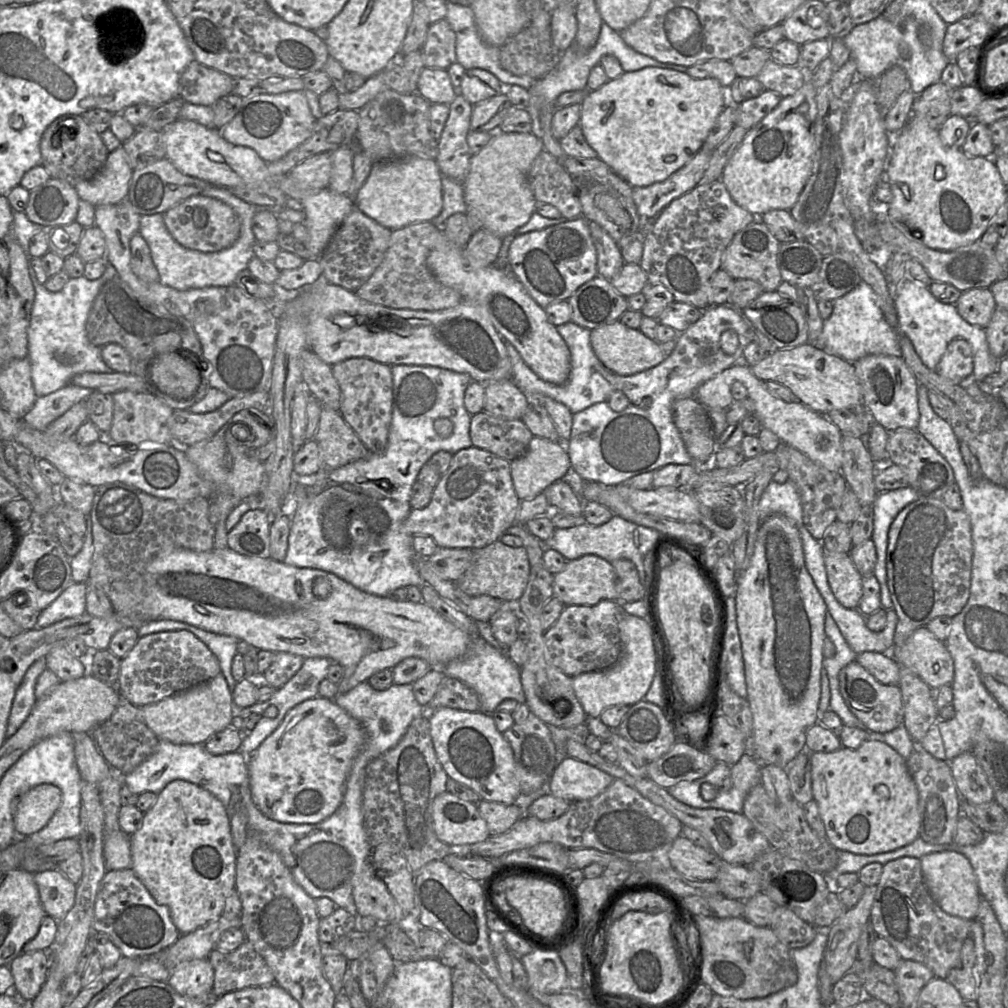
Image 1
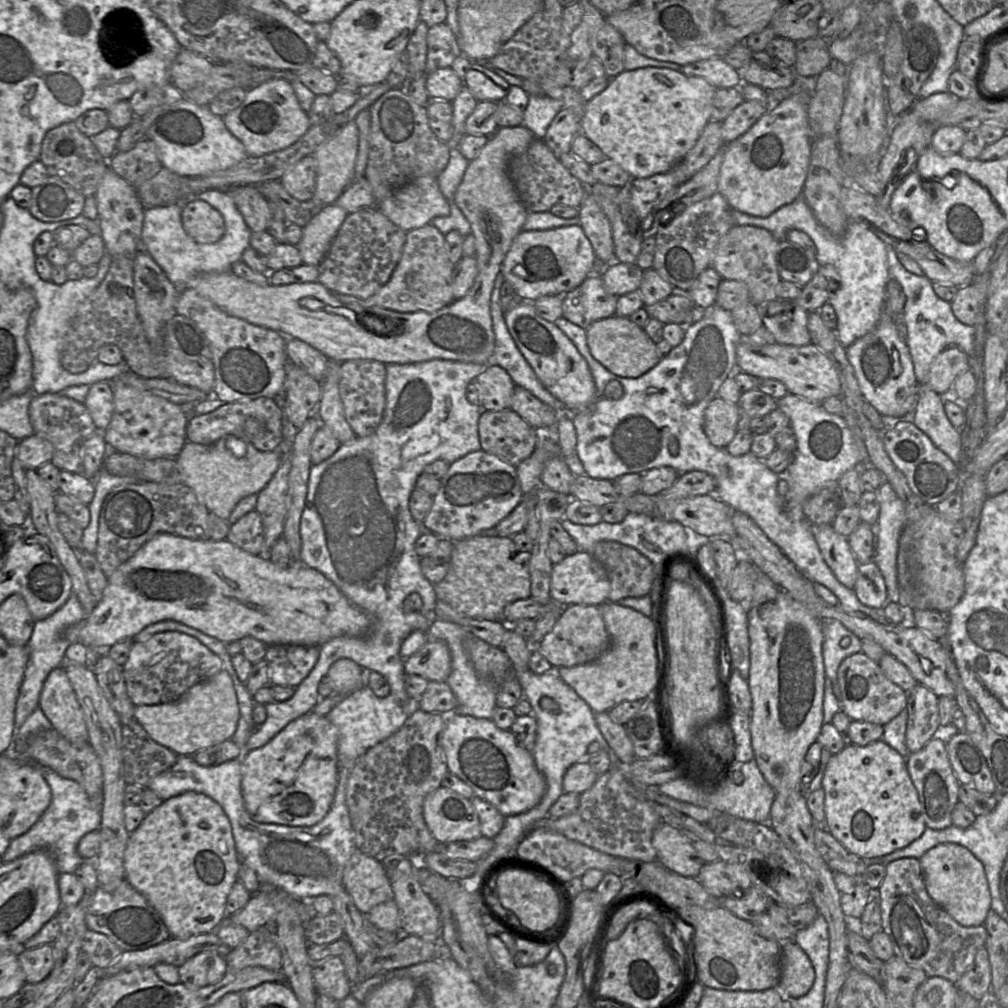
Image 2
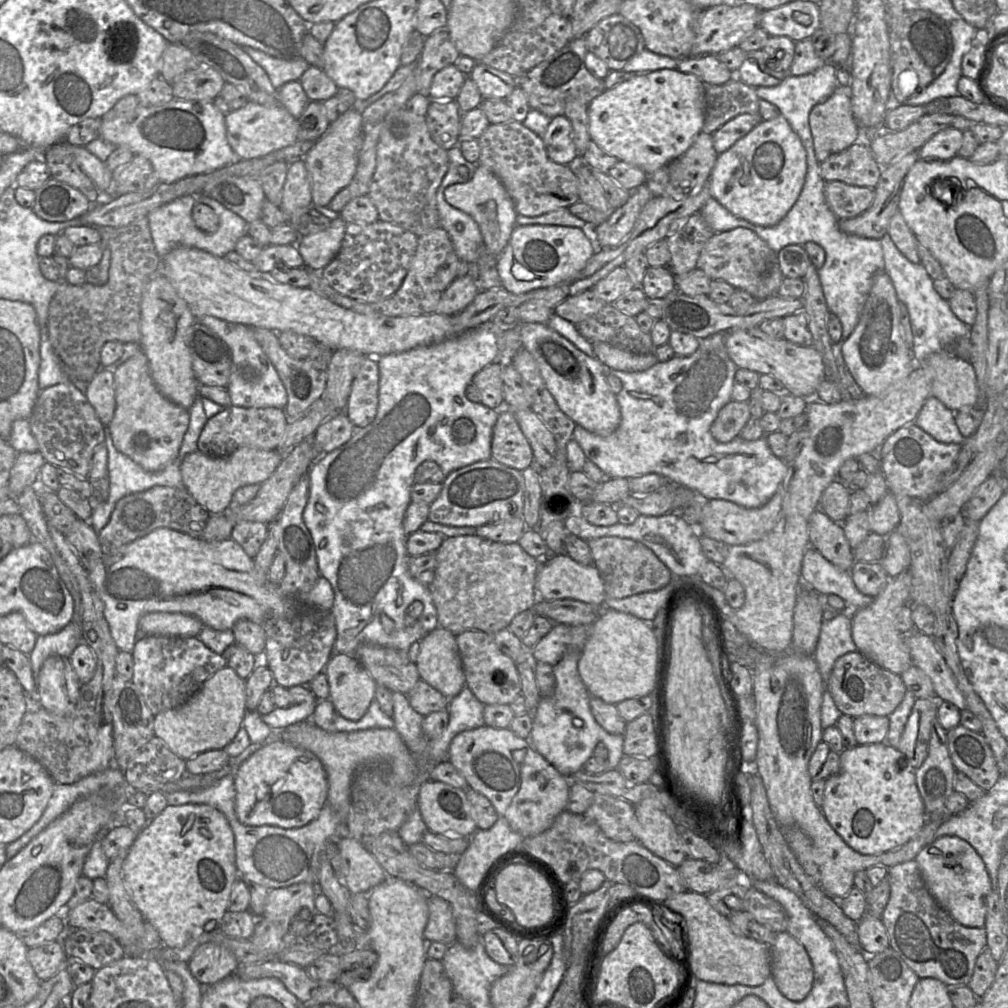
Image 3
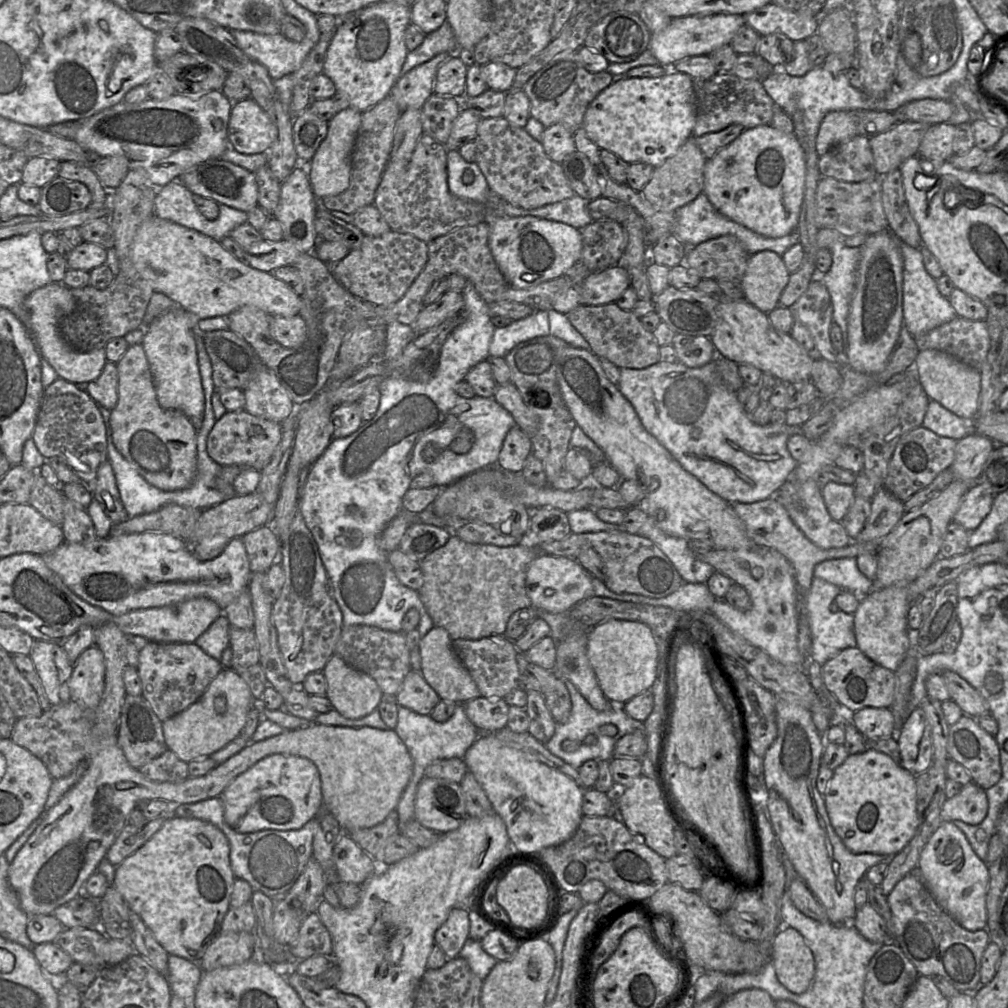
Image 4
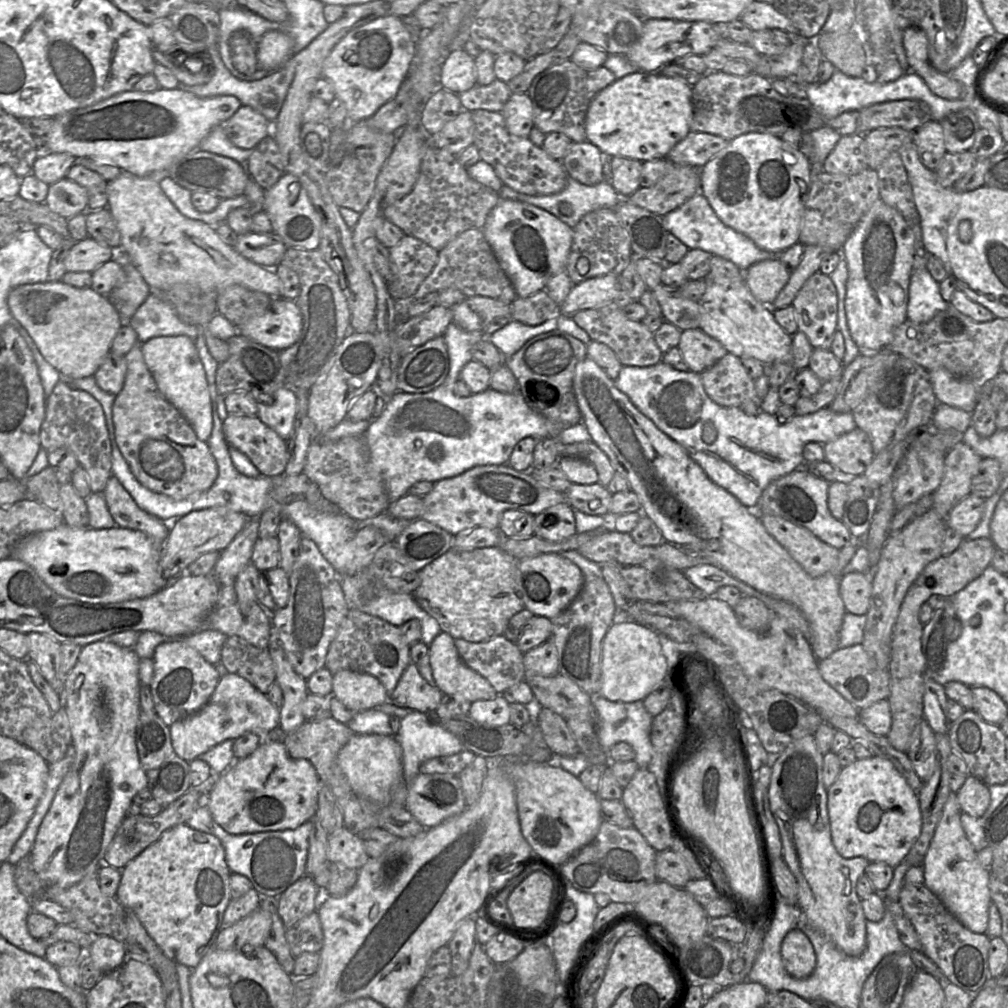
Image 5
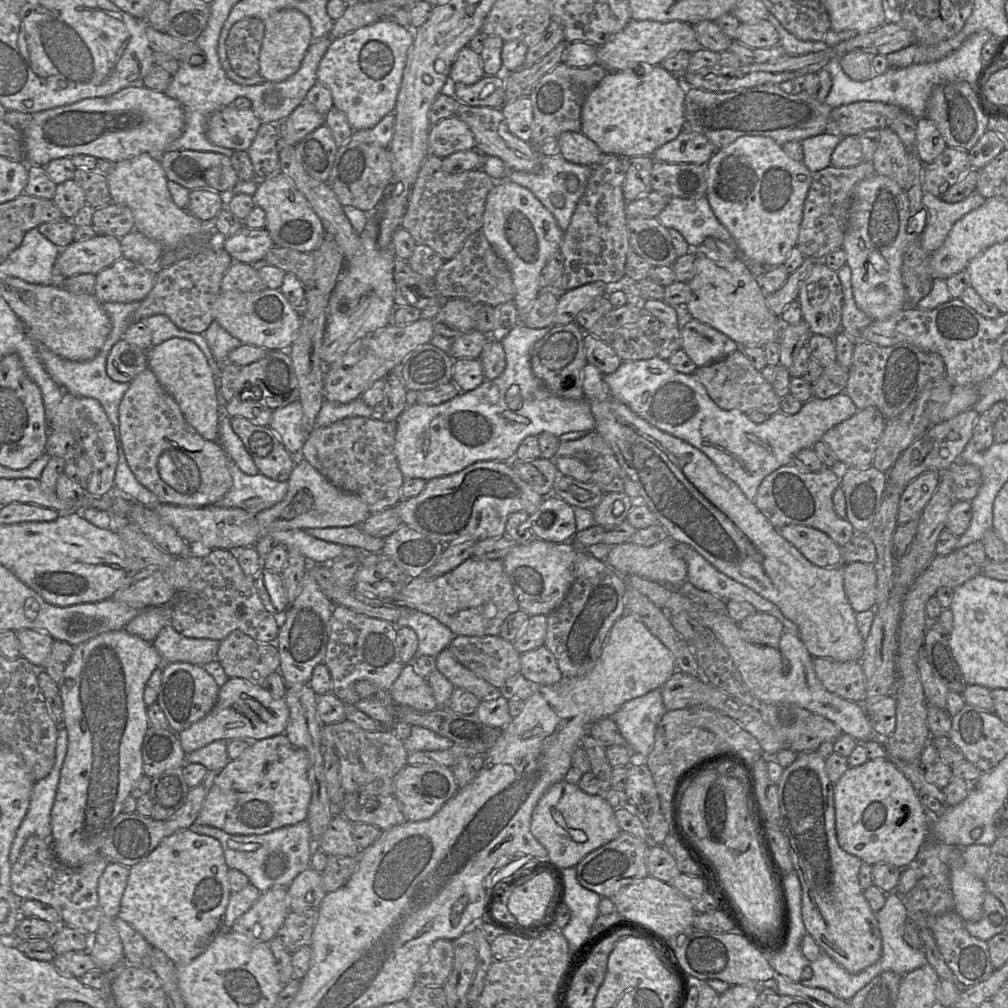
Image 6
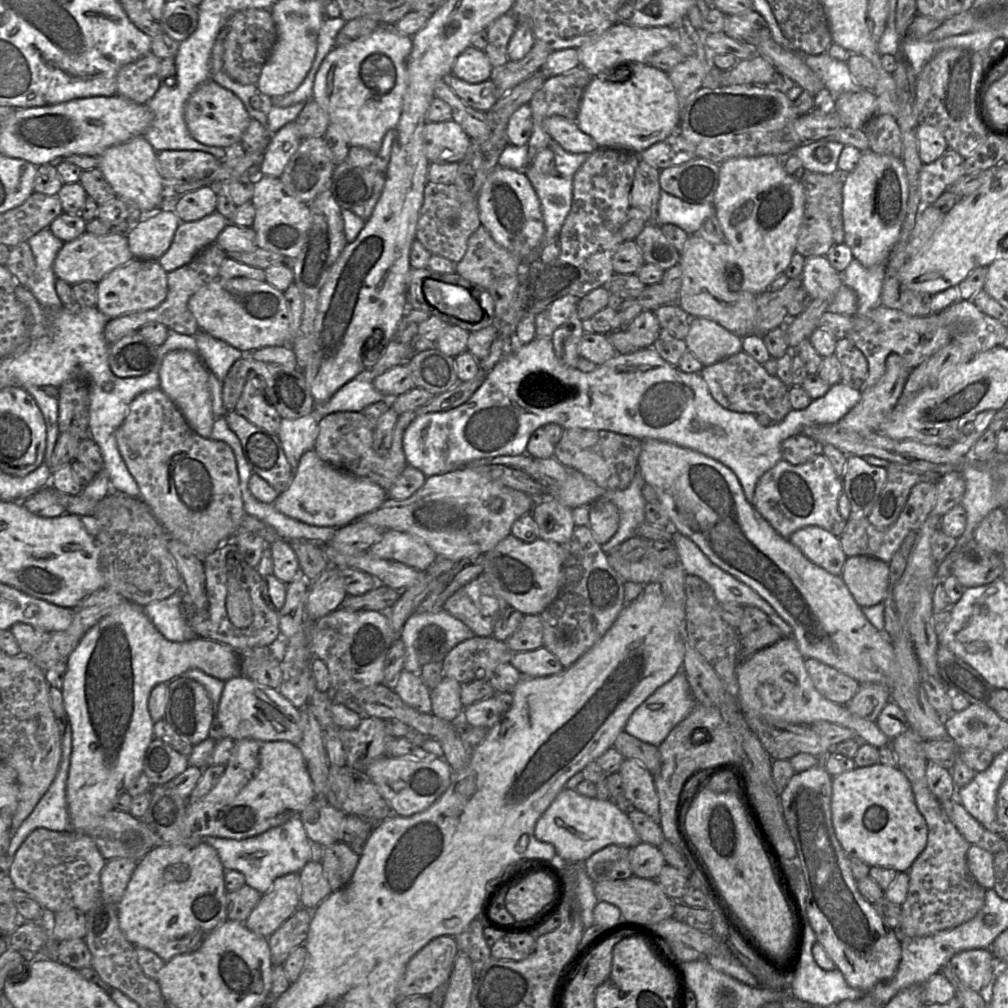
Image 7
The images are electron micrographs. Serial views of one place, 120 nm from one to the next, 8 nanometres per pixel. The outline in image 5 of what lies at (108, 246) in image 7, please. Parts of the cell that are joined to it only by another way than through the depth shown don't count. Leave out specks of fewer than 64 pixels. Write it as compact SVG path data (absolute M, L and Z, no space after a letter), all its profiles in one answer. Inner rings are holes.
M91 237L76 242L65 258L67 272L90 272L114 259L116 250L98 243Z

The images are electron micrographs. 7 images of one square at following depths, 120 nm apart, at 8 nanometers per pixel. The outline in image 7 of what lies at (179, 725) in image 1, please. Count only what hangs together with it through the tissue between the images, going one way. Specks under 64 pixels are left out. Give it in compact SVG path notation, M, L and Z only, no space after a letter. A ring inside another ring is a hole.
M239 675L225 681L209 737L229 737L235 741L255 739L288 741L297 746L303 737L300 710L278 690L261 685L249 677Z

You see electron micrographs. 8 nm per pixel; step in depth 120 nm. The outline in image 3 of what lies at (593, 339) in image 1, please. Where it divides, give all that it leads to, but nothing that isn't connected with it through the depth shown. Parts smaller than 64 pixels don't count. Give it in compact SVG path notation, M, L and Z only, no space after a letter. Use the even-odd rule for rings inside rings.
M604 342L592 343L592 347L594 357L596 357L605 368L613 370L640 372L649 369L658 362L655 352L636 354Z

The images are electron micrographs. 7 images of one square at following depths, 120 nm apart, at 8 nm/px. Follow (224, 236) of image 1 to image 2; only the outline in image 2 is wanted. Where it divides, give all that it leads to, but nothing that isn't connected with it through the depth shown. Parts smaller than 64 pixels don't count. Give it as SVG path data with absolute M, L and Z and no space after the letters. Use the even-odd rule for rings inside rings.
M199 199L183 201L181 221L185 232L200 244L216 243L226 231L220 212Z

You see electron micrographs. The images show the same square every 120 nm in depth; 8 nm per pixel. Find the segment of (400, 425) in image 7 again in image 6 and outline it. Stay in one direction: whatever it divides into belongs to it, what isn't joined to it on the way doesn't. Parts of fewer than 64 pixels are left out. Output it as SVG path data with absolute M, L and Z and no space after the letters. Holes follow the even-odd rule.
M348 417L326 427L313 428L299 456L337 488L357 494L366 503L370 514L374 514L395 506L402 499L405 478L395 455L395 434L395 421Z

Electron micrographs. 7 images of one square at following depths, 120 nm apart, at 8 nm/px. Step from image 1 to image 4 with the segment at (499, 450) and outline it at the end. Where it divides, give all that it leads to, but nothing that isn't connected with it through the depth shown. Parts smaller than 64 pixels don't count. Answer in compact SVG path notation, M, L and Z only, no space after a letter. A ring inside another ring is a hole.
M515 425L504 438L496 465L503 470L521 473L530 453L532 453L531 438Z

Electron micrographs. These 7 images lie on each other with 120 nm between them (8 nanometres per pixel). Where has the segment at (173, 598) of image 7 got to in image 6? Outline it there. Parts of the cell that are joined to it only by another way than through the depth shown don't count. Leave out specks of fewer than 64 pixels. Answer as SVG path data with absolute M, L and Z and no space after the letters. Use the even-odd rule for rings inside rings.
M158 605L141 610L123 629L145 641L152 642L167 625L170 625L170 605Z

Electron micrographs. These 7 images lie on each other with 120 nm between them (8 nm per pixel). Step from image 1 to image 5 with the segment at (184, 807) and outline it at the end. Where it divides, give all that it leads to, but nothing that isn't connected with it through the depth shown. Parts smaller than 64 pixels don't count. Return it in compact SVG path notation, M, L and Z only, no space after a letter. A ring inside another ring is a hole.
M183 823L165 830L158 840L121 869L115 897L136 916L146 933L168 959L193 969L214 947L216 937L222 929L223 914L231 900L230 875L220 840L212 834Z

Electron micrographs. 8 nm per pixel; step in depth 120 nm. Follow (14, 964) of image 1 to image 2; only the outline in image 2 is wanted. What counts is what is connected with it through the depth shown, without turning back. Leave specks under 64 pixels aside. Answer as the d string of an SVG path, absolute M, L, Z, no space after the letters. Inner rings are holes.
M44 944L32 949L24 949L17 954L18 961L25 974L26 983L43 981L54 966L52 944Z

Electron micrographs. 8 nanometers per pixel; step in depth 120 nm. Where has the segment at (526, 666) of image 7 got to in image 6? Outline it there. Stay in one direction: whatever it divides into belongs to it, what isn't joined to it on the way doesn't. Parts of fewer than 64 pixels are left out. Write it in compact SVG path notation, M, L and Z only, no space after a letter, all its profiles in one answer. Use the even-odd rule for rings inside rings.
M546 645L521 654L520 673L534 686L554 685L563 680L556 657Z

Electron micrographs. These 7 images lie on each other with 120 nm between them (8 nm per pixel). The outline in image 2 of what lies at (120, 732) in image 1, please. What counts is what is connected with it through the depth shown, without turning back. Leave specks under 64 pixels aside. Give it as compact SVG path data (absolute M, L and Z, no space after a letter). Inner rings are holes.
M136 720L122 724L124 780L144 788L159 773L169 769L178 755L155 742Z

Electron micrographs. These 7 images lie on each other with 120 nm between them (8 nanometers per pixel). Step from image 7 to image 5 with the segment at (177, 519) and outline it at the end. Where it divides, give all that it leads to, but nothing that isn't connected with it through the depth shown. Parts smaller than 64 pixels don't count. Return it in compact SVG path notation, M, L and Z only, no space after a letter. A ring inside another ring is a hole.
M141 344L134 345L124 356L127 363L125 381L112 409L116 443L131 472L144 487L176 500L182 500L208 490L217 479L218 466L208 444L198 439L186 418L159 391L144 361Z

